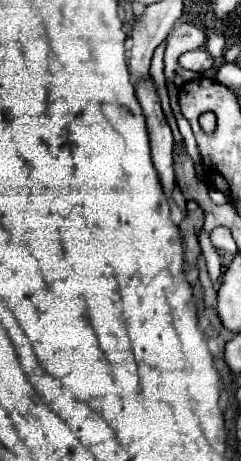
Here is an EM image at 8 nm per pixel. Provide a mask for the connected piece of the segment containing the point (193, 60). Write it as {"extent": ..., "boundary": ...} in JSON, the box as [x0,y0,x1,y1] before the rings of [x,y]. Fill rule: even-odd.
{"extent":[180,49,214,72],"boundary":[[[198,49],[189,51],[180,56],[180,66],[182,66],[184,70],[202,72],[202,70],[212,68],[213,64],[214,60],[206,50]]]}

